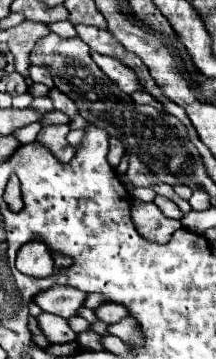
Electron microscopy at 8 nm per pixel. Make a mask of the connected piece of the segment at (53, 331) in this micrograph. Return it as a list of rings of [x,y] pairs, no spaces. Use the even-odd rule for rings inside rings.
[[[42,313],[38,317],[40,329],[48,335],[48,339],[52,343],[68,343],[68,341],[76,341],[76,333],[72,331],[72,327],[68,325],[66,319],[58,317],[58,315],[50,315],[50,313]]]

